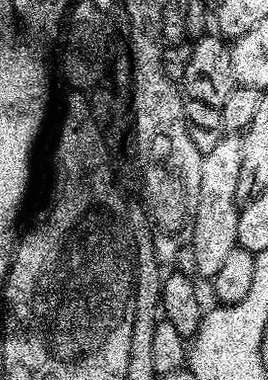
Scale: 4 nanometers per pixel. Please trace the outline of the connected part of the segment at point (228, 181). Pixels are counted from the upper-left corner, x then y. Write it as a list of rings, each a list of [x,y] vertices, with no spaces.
[[[225,134],[222,142],[214,146],[214,150],[204,153],[202,162],[202,187],[198,193],[198,214],[194,218],[192,243],[190,245],[196,272],[211,278],[218,274],[218,270],[230,250],[238,247],[238,218],[242,207],[238,194],[238,174],[242,170],[242,148],[244,141],[239,135]]]

